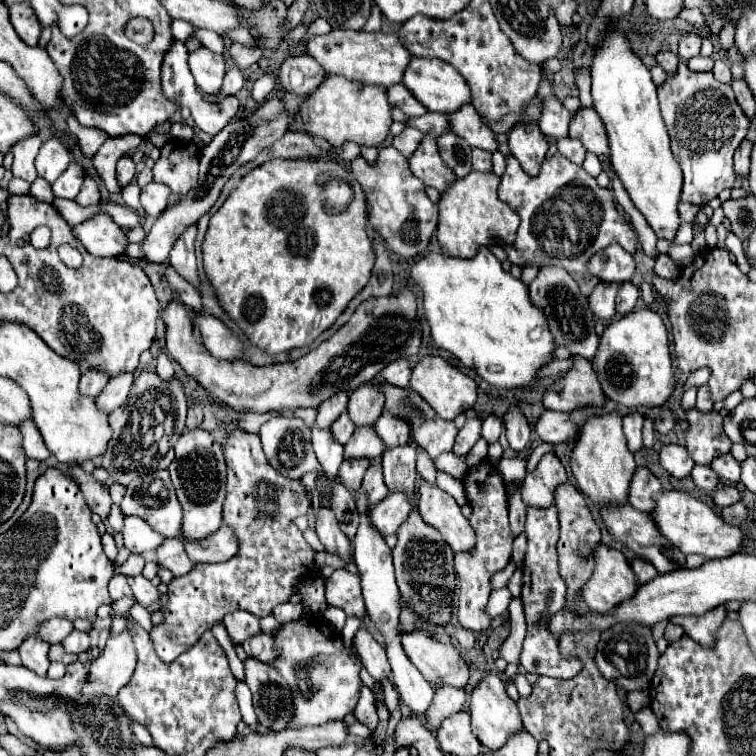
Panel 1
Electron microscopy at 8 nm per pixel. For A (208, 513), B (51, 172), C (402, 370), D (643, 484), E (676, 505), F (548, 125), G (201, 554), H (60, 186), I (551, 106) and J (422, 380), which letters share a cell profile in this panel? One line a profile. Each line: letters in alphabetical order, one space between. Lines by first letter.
A
B
C
D
E
F I
G
H
J

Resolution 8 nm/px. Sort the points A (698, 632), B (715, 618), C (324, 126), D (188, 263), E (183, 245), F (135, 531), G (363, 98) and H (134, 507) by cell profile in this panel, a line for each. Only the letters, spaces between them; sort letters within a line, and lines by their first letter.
A B
C G
D E
F
H

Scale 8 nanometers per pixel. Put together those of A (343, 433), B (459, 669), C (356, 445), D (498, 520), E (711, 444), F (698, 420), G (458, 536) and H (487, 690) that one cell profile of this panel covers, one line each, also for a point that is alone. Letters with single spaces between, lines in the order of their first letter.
A
B
C
D
E F
G
H

